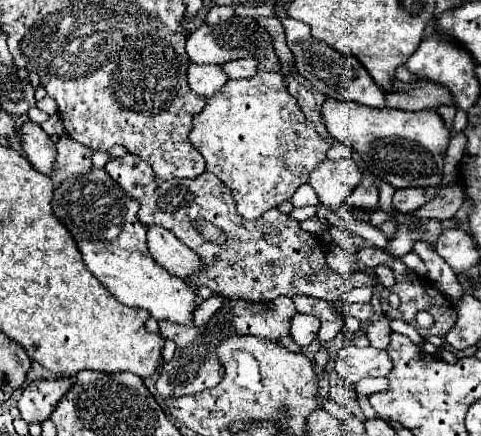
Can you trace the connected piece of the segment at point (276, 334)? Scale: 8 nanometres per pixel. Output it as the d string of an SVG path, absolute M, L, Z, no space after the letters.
M279 296L271 304L229 298L201 328L171 324L169 320L159 320L159 332L177 344L173 360L165 362L159 372L159 380L155 384L159 394L163 398L179 398L179 396L187 396L187 394L197 394L205 388L219 384L219 380L223 378L223 364L219 364L219 358L215 358L215 352L217 352L217 346L221 344L221 340L225 340L233 332L239 336L255 334L259 338L269 338L269 340L279 342L281 338L289 336L291 316L295 316L295 314L297 314L297 310L293 306L293 300L287 296Z

